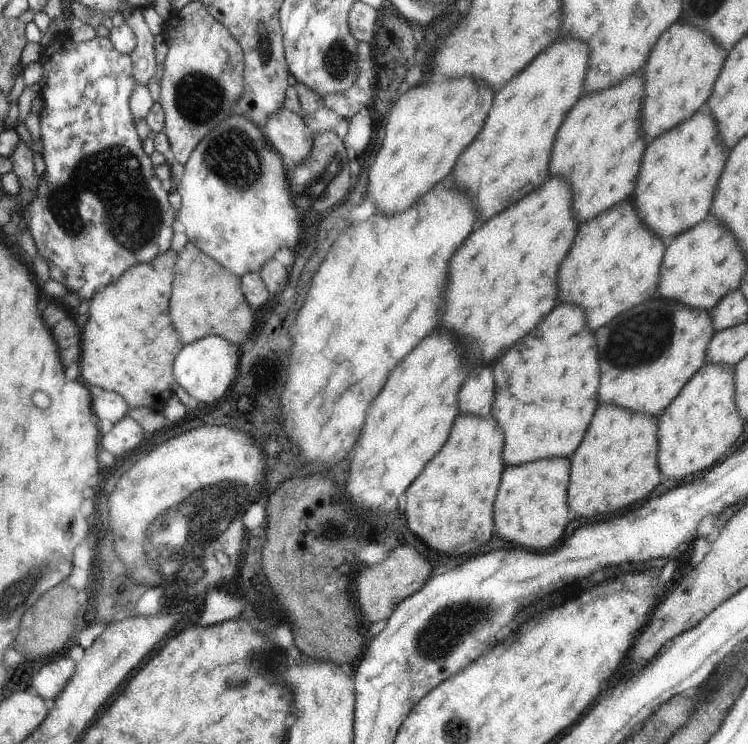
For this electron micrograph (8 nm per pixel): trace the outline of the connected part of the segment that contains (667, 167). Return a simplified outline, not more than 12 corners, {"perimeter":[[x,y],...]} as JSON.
{"perimeter":[[710,112],[660,134],[634,196],[668,242],[710,216],[730,156]]}

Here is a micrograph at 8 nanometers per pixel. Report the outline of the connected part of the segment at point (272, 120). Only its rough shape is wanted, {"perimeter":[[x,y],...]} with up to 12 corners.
{"perimeter":[[282,108],[263,131],[290,167],[311,155],[315,134]]}

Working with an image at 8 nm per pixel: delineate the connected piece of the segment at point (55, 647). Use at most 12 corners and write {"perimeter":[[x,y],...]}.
{"perimeter":[[65,580],[23,614],[16,650],[28,660],[74,636],[76,590]]}

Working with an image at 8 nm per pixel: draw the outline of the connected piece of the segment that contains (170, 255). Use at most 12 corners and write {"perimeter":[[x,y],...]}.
{"perimeter":[[177,252],[90,299],[80,379],[162,411]]}

